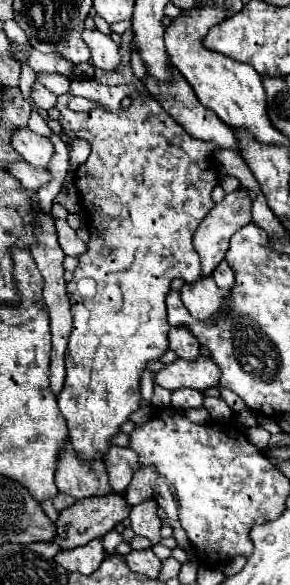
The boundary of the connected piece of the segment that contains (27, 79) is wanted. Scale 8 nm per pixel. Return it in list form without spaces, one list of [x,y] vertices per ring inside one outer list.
[[[22,65],[22,75],[20,75],[20,89],[22,89],[22,93],[24,93],[24,97],[28,97],[28,91],[30,91],[30,85],[36,81],[36,73],[30,69],[30,67],[26,67],[26,65]]]

